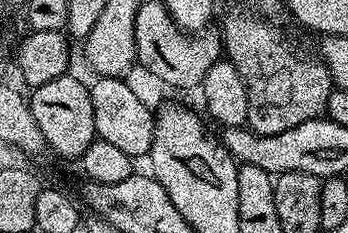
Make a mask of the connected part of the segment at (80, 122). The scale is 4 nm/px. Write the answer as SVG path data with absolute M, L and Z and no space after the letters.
M67 73L63 77L55 77L55 81L47 81L47 85L32 88L27 100L47 147L65 159L80 160L81 155L87 153L87 145L97 138L89 87L81 84L73 73Z

